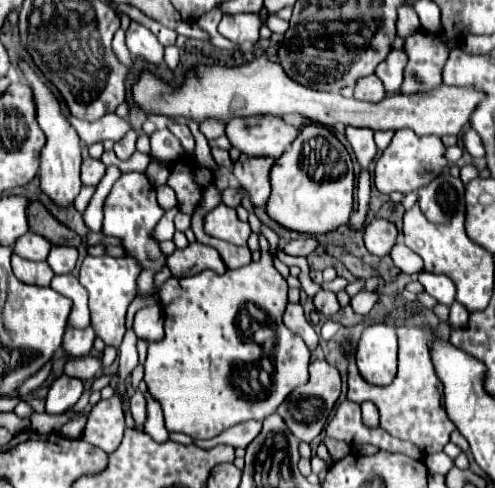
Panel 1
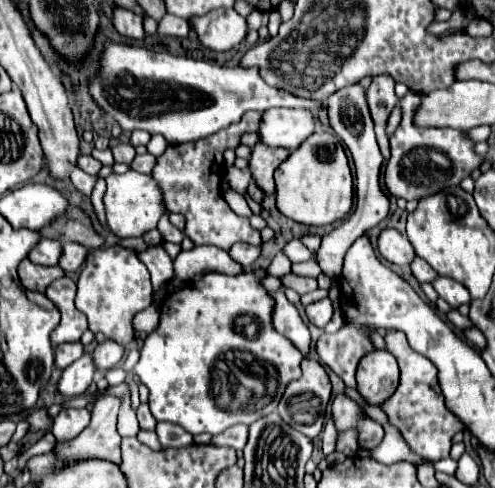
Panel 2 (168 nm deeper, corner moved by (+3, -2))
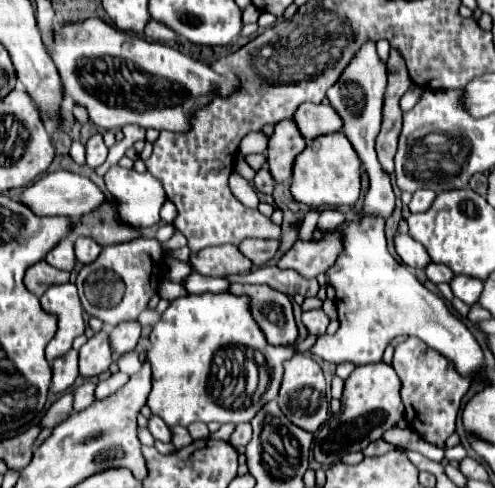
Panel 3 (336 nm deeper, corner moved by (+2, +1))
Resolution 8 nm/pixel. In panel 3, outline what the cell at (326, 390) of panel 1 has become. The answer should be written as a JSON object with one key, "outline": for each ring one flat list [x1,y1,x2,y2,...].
{"outline":[[296,354,284,364,284,380,280,386,278,404,292,424,308,432,316,432,328,420,328,400,324,392,326,392,326,380,324,380,322,368,310,356]]}

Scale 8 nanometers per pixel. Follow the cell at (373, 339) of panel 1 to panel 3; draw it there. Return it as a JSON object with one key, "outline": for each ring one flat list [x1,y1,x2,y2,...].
{"outline":[[386,362,358,366,346,380,340,402,340,414,330,418,314,438,314,456,320,464,326,466,338,462,336,454,340,456,342,452,364,450,372,440,378,440,384,430,396,426,398,420,402,420,404,416,404,406,400,400,400,378]]}

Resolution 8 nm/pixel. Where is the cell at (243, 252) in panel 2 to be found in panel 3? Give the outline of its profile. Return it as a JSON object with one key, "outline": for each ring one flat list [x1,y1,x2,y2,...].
{"outline":[[242,240,240,252,258,268,264,266,278,250,278,240]]}

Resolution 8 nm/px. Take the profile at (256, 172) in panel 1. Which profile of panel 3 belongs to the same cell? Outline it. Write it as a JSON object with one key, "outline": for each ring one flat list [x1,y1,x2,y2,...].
{"outline":[[280,120,274,126,274,134,268,138,266,166,276,182,284,182,292,176,292,162,304,146,306,142,292,120]]}

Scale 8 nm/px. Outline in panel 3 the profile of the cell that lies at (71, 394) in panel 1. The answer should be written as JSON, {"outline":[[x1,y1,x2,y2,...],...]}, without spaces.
{"outline":[[102,330,94,334,82,348,80,348,80,376,94,378,108,370,112,364,112,350,108,344,108,334]]}

